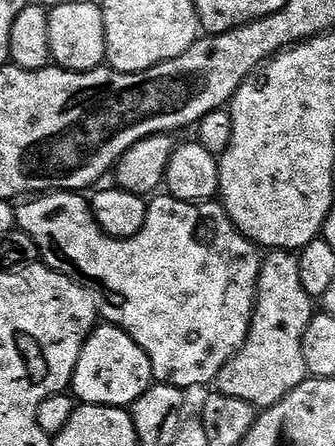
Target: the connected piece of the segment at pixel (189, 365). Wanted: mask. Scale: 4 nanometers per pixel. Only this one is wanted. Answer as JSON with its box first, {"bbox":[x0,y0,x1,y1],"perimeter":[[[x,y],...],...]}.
{"bbox":[16,191,263,389],"perimeter":[[[51,191],[42,193],[16,208],[16,226],[20,230],[26,231],[33,239],[33,247],[38,251],[40,262],[51,268],[51,270],[63,273],[71,277],[87,293],[91,293],[97,298],[97,314],[106,324],[120,327],[133,338],[135,345],[147,353],[151,361],[153,378],[158,383],[169,383],[173,387],[188,389],[188,387],[201,387],[204,383],[212,384],[217,378],[219,369],[223,369],[229,364],[230,359],[237,354],[239,348],[245,344],[249,336],[249,326],[253,320],[253,304],[257,298],[257,280],[261,277],[261,265],[263,262],[262,248],[256,243],[252,243],[245,235],[234,227],[233,222],[229,220],[229,215],[217,201],[202,201],[195,203],[186,203],[183,200],[177,200],[168,193],[161,193],[148,200],[146,209],[145,224],[137,235],[129,239],[116,239],[105,234],[93,216],[93,208],[90,200],[84,194],[75,191]]]}

